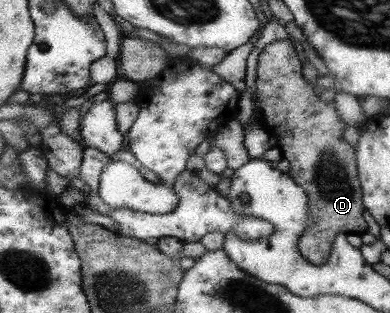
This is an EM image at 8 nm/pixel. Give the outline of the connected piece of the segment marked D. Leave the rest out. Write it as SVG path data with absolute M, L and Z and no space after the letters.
M289 37L289 39L281 39L278 41L273 41L269 45L267 45L263 52L259 55L258 58L258 78L257 78L257 96L258 101L261 104L261 115L262 121L267 126L267 129L271 132L276 145L279 146L281 151L283 152L283 158L289 160L291 162L290 167L290 175L295 177L297 183L303 185L309 197L311 198L311 226L309 226L309 230L307 230L307 234L305 236L301 236L300 247L301 252L304 253L306 257L314 262L315 264L322 265L330 261L331 254L333 254L333 250L335 248L336 238L339 236L341 232L348 233L358 233L363 234L369 232L369 222L365 220L365 203L364 203L364 188L363 184L361 184L360 180L360 168L359 168L359 158L357 156L356 147L351 146L345 137L343 136L343 132L345 132L345 128L349 126L343 118L341 118L341 112L339 112L339 108L337 108L335 102L332 104L327 104L321 101L320 95L317 95L315 92L315 85L311 84L311 82L307 82L305 80L305 76L303 75L303 62L301 62L301 58L299 58L299 54L297 53L297 46L295 46L295 42L293 39Z

